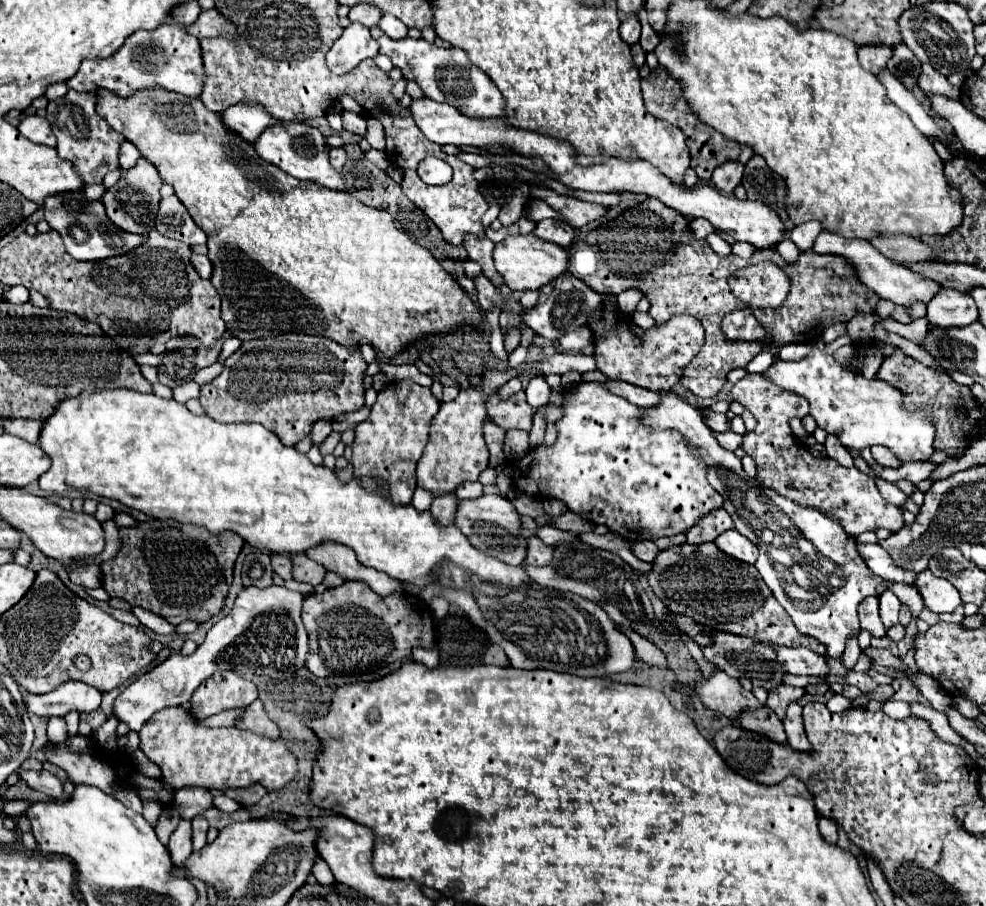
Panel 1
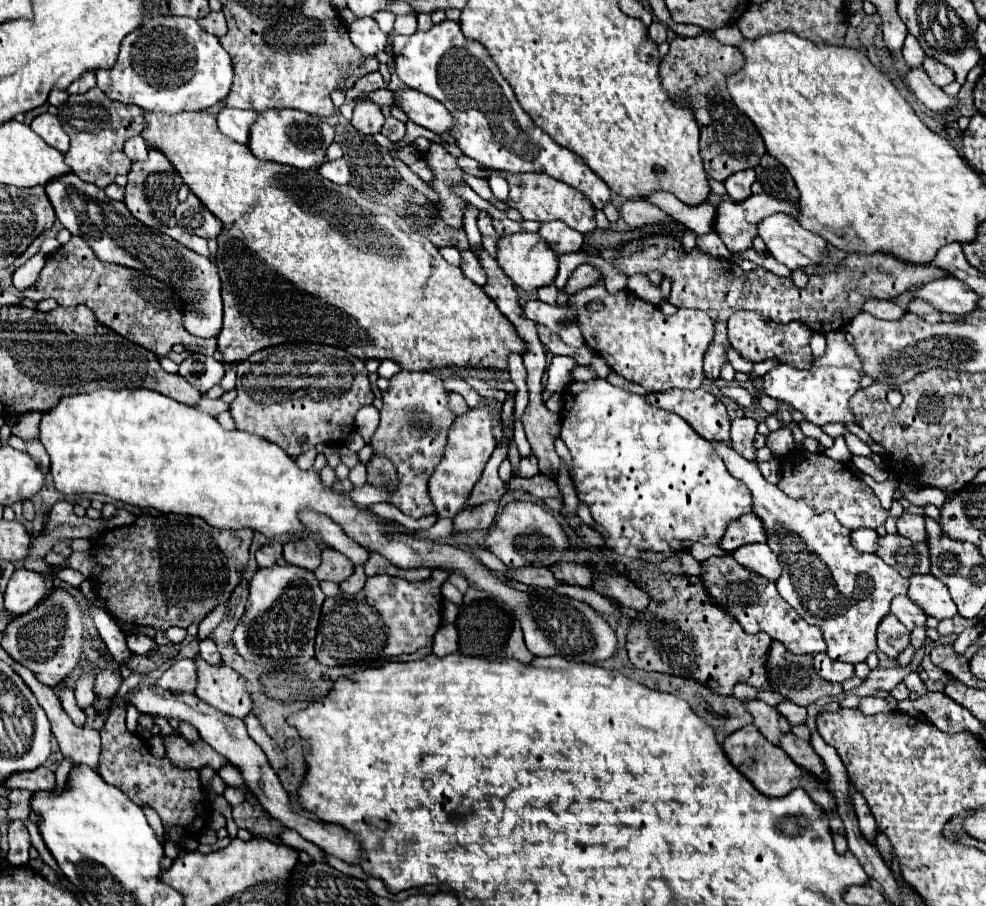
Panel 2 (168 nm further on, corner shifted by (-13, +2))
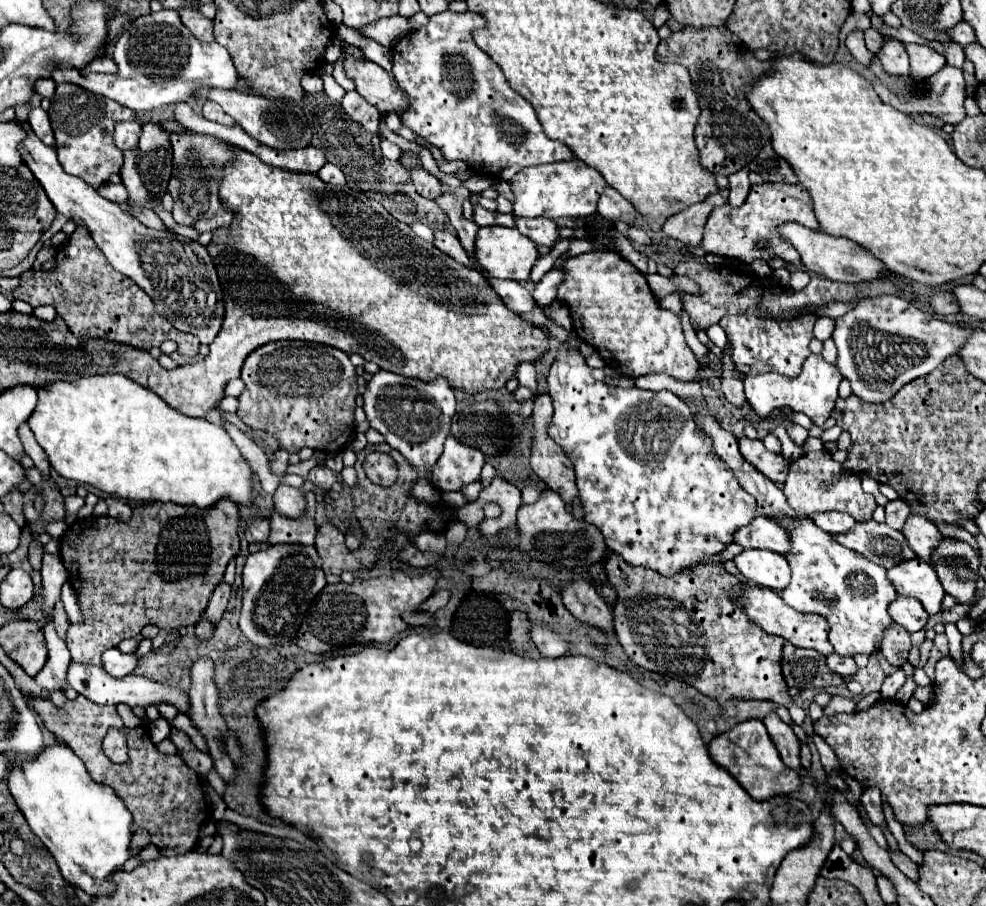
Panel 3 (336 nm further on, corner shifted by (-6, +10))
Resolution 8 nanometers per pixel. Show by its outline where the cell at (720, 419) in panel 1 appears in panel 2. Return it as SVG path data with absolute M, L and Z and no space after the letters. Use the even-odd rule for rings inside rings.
M735 417L731 421L731 445L745 459L755 459L753 437L757 435L757 421L749 417Z

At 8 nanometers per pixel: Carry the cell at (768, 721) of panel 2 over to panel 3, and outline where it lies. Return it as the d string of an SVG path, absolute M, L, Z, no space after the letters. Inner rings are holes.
M770 713L766 719L764 719L764 725L784 761L786 767L794 769L794 771L802 771L802 765L800 765L800 741L798 737L794 735L792 727L786 725L776 713Z

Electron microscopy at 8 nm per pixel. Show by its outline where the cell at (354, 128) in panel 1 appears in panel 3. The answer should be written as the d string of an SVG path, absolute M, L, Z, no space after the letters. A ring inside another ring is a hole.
M350 91L342 97L340 101L342 109L346 111L346 115L360 123L364 129L368 129L370 133L378 133L378 123L380 123L380 113L374 105L368 105L368 101L364 101L364 97L360 97L356 91Z

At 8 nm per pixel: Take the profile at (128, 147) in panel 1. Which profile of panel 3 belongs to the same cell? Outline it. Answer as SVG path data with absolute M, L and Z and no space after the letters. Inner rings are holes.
M136 121L118 123L116 129L114 129L114 143L116 143L116 147L120 151L126 151L126 149L136 147L138 137L140 137L140 125Z

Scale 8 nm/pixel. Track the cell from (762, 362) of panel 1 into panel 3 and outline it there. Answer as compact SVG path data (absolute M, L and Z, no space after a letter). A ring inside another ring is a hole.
M712 325L712 327L708 327L706 333L708 333L710 341L712 341L716 347L720 347L720 349L726 347L726 335L724 335L724 329L722 329L720 325Z

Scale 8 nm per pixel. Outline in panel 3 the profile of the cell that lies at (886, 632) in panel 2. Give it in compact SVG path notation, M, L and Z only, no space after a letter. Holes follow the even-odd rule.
M892 623L892 625L884 631L884 639L882 639L882 645L880 645L882 655L888 659L890 665L902 667L902 665L906 663L906 659L908 659L910 649L912 649L910 633L904 631L904 627Z

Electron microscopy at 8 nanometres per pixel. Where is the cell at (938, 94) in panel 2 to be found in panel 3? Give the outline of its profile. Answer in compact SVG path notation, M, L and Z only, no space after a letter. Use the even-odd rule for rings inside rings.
M884 39L880 51L876 53L876 57L880 59L882 67L890 73L890 75L908 75L910 65L908 65L908 55L904 45L898 39Z

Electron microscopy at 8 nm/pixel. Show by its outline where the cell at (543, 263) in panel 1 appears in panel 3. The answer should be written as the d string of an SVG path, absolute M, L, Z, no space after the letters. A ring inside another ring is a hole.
M480 227L476 235L476 261L482 271L496 279L514 279L514 281L528 281L530 269L540 257L532 239L522 237L514 227Z

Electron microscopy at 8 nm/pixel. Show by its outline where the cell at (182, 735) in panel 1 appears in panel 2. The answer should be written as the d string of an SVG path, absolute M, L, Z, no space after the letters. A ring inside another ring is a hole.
M167 735L163 737L167 759L177 765L179 769L203 769L211 767L213 771L219 771L229 761L215 753L203 739L197 743L189 743L183 735Z

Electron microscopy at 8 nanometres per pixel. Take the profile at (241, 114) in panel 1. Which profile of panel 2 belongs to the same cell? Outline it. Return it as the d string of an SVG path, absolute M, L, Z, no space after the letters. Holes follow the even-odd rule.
M223 107L217 115L217 125L219 125L219 131L223 135L227 135L229 139L233 139L237 143L247 143L255 117L257 117L257 111L253 111L253 109Z

